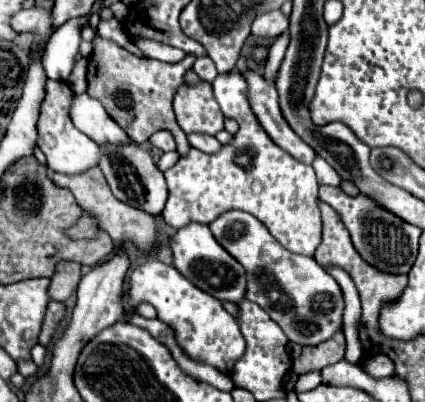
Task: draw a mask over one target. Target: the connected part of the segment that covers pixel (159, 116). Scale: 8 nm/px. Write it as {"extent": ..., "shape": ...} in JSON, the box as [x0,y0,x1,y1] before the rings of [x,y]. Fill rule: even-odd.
{"extent":[87,39,197,157],"shape":[[[95,39],[93,41],[93,53],[89,57],[89,69],[87,69],[87,79],[89,79],[89,89],[87,93],[103,103],[107,113],[127,131],[131,139],[137,143],[145,143],[155,131],[169,129],[175,135],[177,141],[177,153],[183,157],[191,145],[187,135],[179,129],[173,113],[173,95],[175,91],[183,85],[183,73],[193,67],[193,61],[197,59],[195,55],[187,53],[183,61],[179,63],[165,63],[149,57],[137,57],[129,53],[127,49],[105,41],[105,39]]]}

